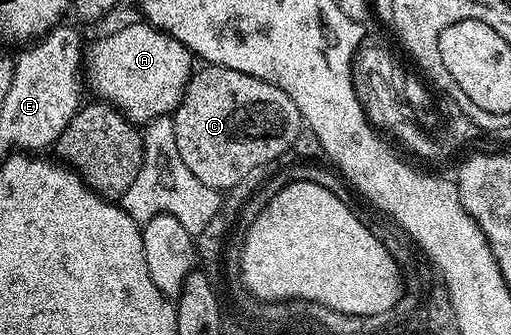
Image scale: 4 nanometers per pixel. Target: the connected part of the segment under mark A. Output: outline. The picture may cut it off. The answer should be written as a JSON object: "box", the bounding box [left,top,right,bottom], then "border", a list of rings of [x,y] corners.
{"box":[87,19,195,127],"border":[[[138,19],[134,25],[125,25],[106,37],[101,37],[93,45],[93,50],[87,53],[87,81],[93,84],[98,98],[108,101],[134,125],[141,127],[155,120],[156,117],[168,117],[183,99],[185,86],[195,72],[195,58],[189,48],[179,39],[154,25]]]}

